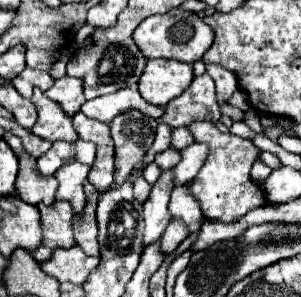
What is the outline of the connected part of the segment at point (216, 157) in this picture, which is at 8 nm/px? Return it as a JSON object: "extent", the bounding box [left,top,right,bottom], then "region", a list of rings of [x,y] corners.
{"extent":[187,120,267,224],"region":[[[195,120],[187,126],[187,130],[195,138],[195,142],[209,146],[209,154],[205,158],[203,168],[187,184],[191,194],[199,202],[205,220],[213,220],[213,222],[221,222],[221,224],[233,224],[239,218],[243,218],[249,210],[267,204],[267,198],[265,198],[261,186],[249,174],[251,166],[259,156],[259,150],[255,146],[251,146],[247,140],[237,138],[233,134],[219,132],[213,122]]]}

